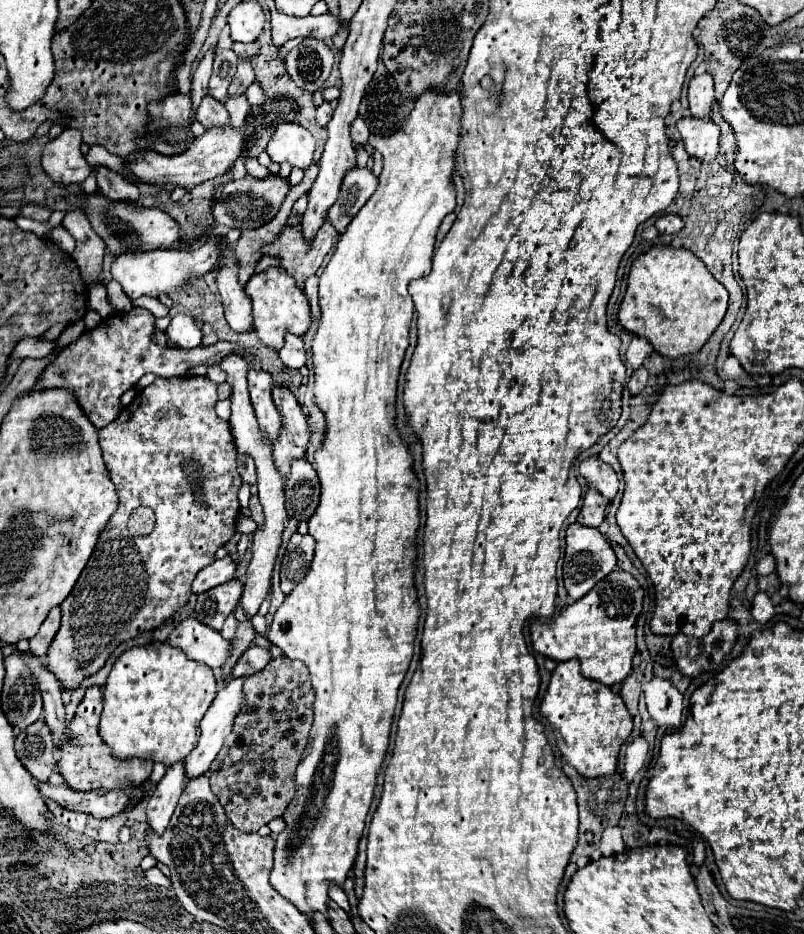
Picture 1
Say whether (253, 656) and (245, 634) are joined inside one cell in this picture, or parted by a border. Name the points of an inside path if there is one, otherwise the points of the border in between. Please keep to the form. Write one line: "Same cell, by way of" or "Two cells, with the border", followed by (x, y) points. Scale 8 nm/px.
Two cells, with the border (230, 677), (232, 669), (239, 661), (240, 655), (253, 644)

